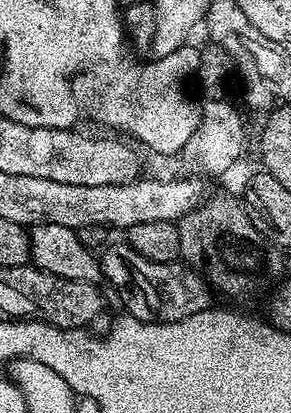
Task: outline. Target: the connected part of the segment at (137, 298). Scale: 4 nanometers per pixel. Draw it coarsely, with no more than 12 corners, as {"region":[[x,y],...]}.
{"region":[[127,244],[99,255],[129,315],[177,322],[208,303],[187,264],[151,262]]}

